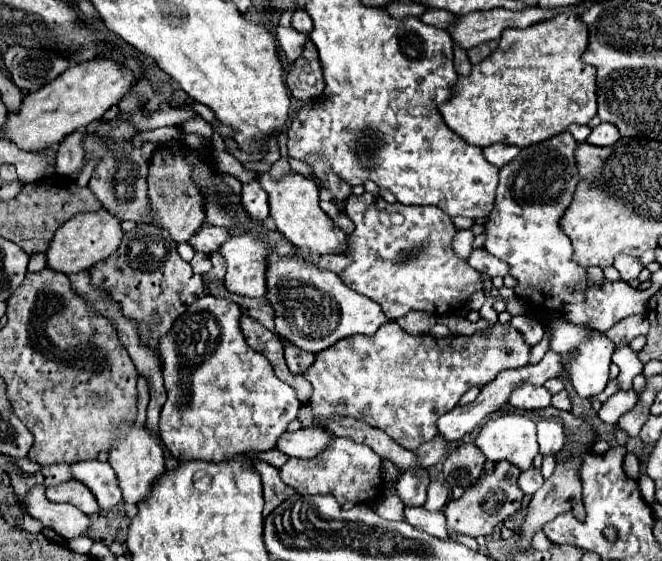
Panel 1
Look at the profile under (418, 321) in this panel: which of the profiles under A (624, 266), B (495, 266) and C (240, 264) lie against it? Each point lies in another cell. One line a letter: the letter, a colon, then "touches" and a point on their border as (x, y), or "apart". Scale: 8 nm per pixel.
A: apart
B: apart
C: apart

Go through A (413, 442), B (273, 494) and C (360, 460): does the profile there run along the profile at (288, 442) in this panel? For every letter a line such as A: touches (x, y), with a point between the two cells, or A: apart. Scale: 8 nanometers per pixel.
A: touches (311, 427)
B: apart
C: touches (315, 455)

